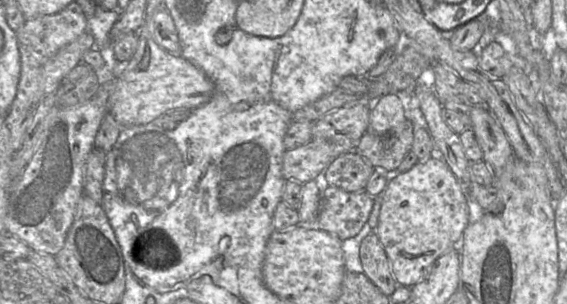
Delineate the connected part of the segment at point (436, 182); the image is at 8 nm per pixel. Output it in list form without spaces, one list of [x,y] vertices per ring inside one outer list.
[[[440,156],[419,161],[403,173],[392,173],[385,188],[376,234],[398,284],[412,287],[439,257],[455,249],[461,256],[462,236],[469,225],[467,188]]]

